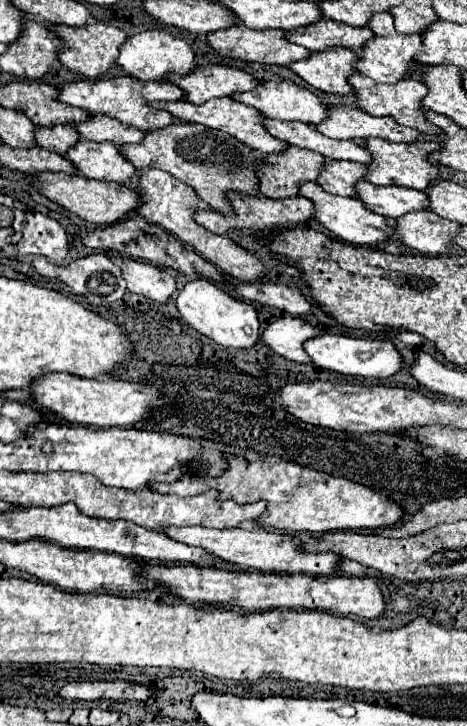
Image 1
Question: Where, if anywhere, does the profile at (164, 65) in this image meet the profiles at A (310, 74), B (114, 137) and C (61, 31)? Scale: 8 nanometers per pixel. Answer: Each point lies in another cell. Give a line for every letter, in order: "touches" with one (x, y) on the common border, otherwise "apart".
A: apart
B: apart
C: touches (118, 49)

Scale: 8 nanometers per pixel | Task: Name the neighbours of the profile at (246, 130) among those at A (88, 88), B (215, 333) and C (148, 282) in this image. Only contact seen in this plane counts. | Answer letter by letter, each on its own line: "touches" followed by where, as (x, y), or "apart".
A: touches (163, 111)
B: apart
C: apart

